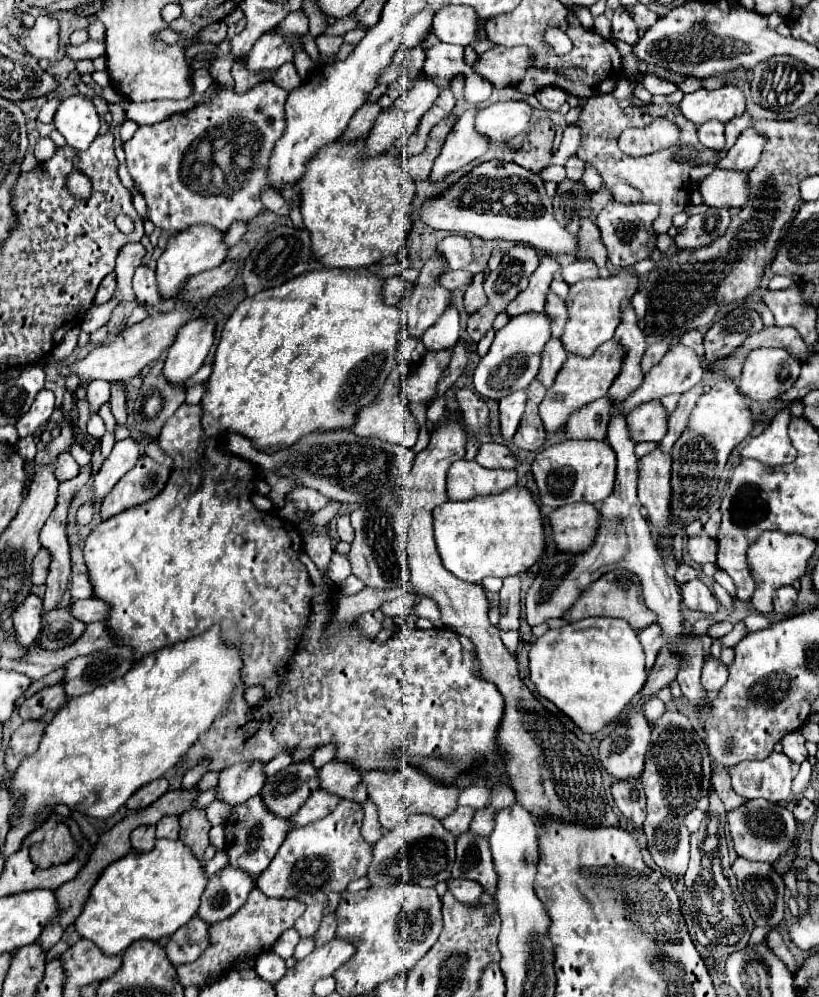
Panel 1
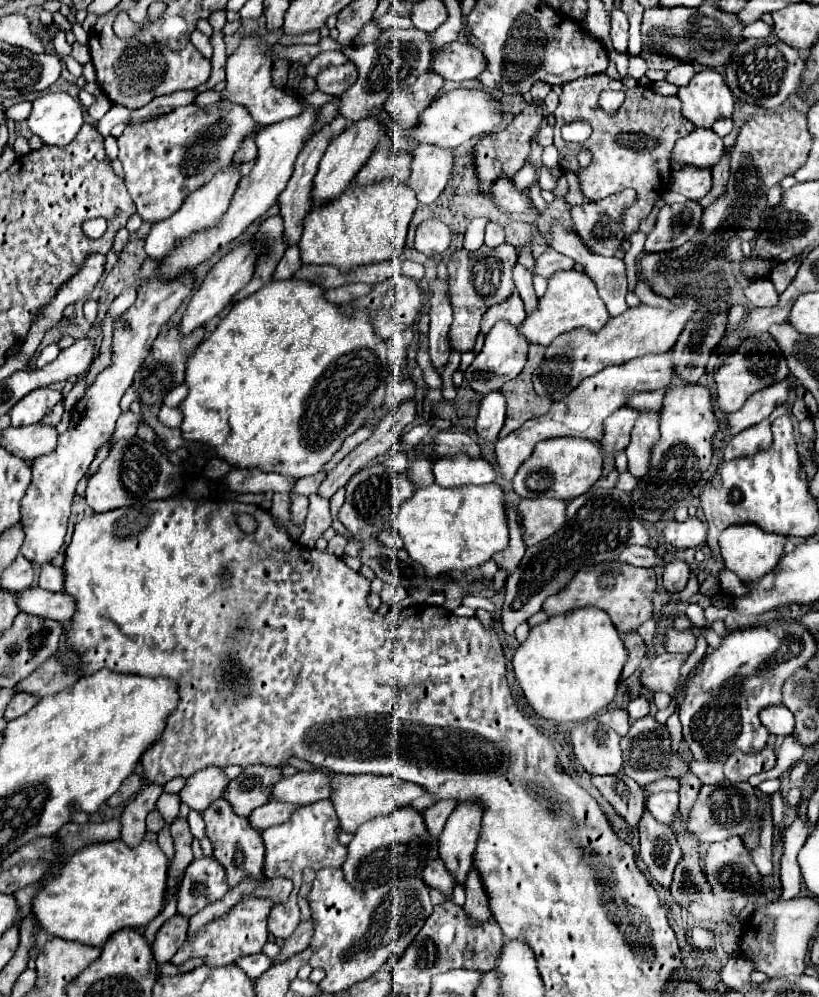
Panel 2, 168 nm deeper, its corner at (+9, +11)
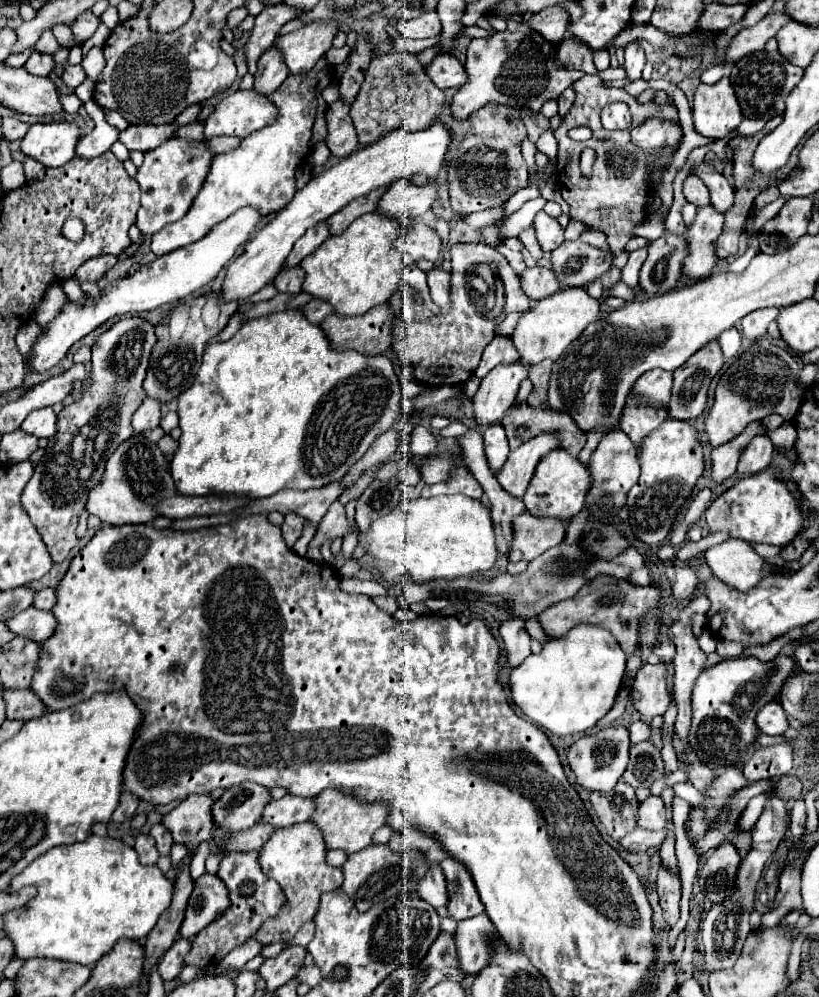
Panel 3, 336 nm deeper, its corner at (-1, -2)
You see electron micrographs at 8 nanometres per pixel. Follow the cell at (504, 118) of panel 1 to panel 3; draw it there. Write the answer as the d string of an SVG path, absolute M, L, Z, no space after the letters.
M435 119L435 123L423 131L411 133L407 129L397 129L379 141L351 153L341 163L323 171L319 177L311 179L303 189L299 189L293 201L283 207L243 249L243 253L227 267L227 275L221 287L221 303L239 303L249 299L253 293L273 283L277 273L281 271L285 259L289 257L295 241L305 233L305 229L317 225L319 221L331 217L339 209L343 209L349 201L367 195L369 191L389 185L397 179L411 179L415 173L425 177L437 177L445 165L445 155L449 151L453 135L451 131Z

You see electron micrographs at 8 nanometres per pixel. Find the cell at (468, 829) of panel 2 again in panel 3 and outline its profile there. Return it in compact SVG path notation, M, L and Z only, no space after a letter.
M445 857L445 861L441 861L441 869L447 879L449 915L461 921L461 919L469 919L483 913L485 907L481 905L481 899L477 897L477 887L473 885L473 877L469 869L453 857Z

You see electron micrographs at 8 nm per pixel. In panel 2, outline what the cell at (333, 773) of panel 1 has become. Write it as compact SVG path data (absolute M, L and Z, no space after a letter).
M325 770L319 772L297 772L293 776L287 776L279 780L271 788L271 798L295 806L307 806L317 800L329 798L329 778Z

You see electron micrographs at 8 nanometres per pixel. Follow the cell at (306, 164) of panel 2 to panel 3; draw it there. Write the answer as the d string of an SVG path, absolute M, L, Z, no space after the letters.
M295 265L295 267L281 269L281 273L273 281L273 285L281 293L299 293L301 285L303 285L303 279L305 279L305 271L301 269L301 265Z

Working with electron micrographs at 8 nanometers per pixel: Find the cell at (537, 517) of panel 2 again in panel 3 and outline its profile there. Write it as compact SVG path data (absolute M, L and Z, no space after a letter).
M523 513L517 517L517 521L513 521L513 525L517 529L517 537L513 541L513 549L509 551L511 561L533 561L565 539L565 523L561 519L533 517L531 513Z

